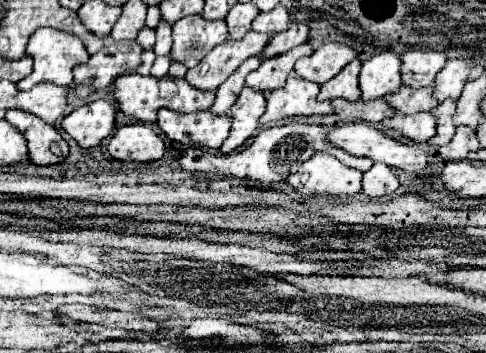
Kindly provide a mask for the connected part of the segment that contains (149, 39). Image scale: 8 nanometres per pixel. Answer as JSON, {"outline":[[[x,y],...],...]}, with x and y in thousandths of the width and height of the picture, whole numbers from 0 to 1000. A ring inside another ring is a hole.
{"outline":[[[292,79],[288,96],[284,96],[284,108],[280,108],[280,119],[284,119],[296,142],[313,136],[313,130],[317,130],[317,113],[321,113],[321,102],[317,102],[317,85],[309,85],[309,79]]]}

